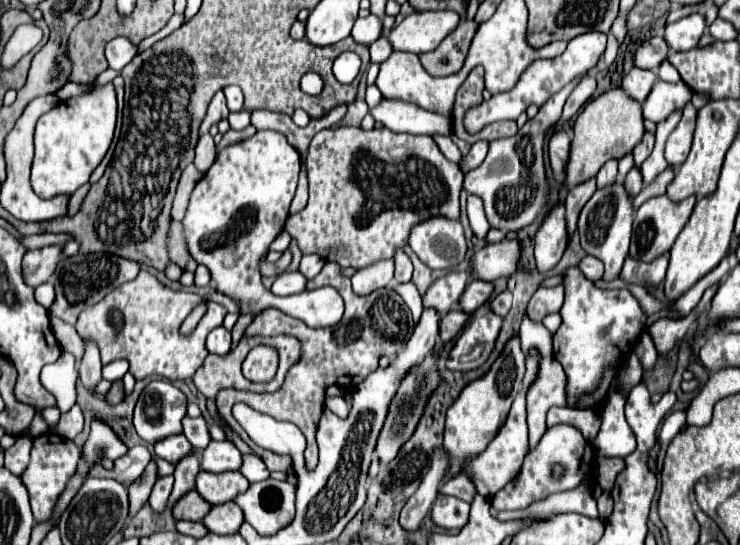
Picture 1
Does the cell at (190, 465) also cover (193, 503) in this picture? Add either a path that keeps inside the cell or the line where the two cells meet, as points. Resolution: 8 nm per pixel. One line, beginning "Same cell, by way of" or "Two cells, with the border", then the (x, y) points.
Two cells, with the border (171, 508), (174, 506), (174, 503), (176, 501), (179, 501), (180, 497), (183, 497), (186, 493), (188, 493), (188, 491), (195, 490)

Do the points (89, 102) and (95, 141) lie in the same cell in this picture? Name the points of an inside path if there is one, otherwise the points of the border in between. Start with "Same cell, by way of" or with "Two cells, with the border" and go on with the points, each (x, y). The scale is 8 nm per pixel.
Same cell, by way of (92, 122)

